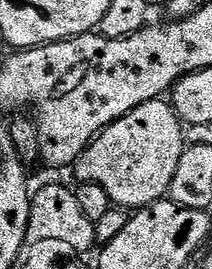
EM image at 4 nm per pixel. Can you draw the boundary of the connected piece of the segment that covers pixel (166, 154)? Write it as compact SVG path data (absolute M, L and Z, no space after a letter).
M157 100L134 108L117 122L111 122L105 130L81 152L74 163L77 183L93 182L106 188L106 196L117 207L135 212L143 207L152 206L161 201L171 191L174 172L178 169L178 160L186 149L186 130L176 114L171 101Z

